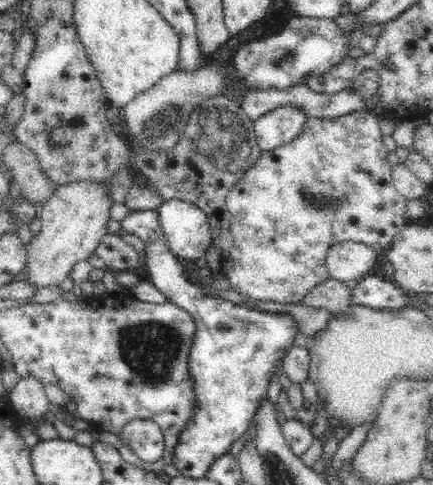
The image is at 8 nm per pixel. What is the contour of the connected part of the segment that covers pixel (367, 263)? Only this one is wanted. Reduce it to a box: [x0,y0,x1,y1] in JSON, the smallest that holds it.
[325,242,379,285]

